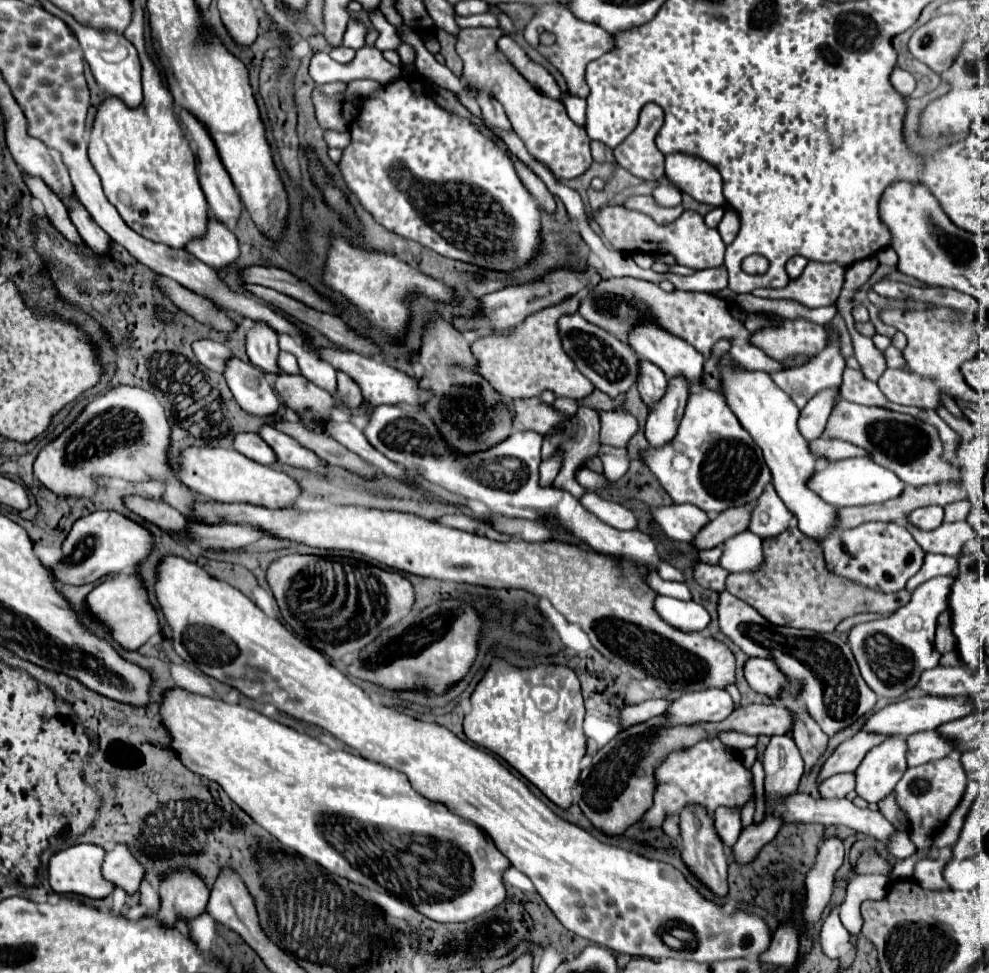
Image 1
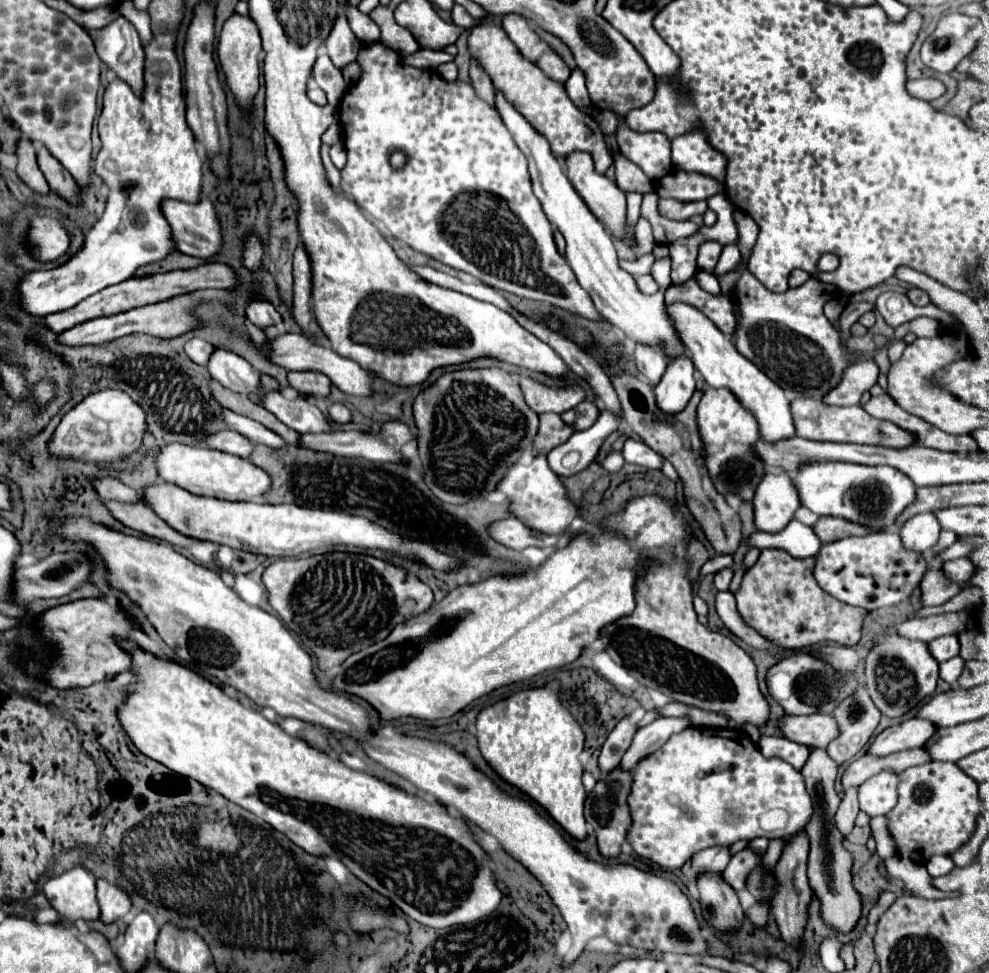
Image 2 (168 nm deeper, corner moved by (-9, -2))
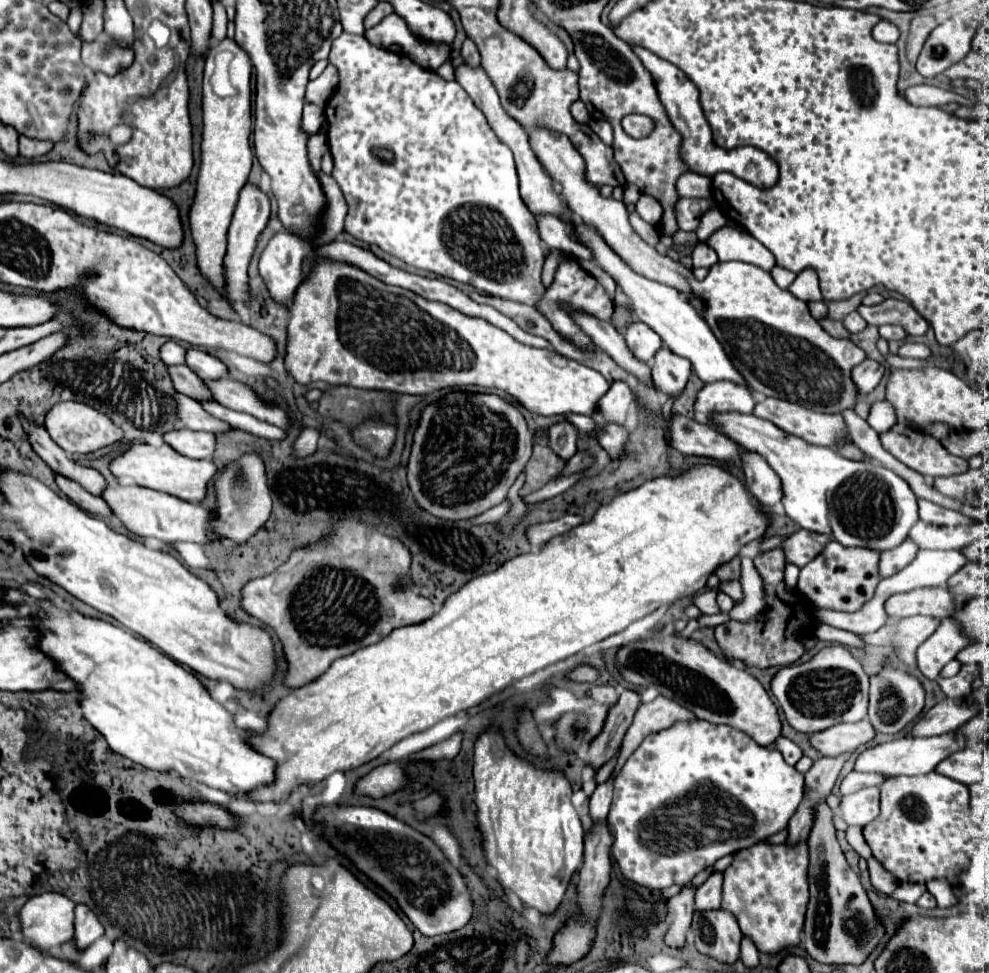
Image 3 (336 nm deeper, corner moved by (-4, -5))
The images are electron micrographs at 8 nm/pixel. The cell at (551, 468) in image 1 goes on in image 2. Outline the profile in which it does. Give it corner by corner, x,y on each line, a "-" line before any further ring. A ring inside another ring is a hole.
603,410
591,428
587,428
583,432
575,432
567,442
555,446
547,454
551,470
559,476
573,476
573,474
585,470
595,460
605,438
611,432
619,430
621,420
623,418
617,418
611,412

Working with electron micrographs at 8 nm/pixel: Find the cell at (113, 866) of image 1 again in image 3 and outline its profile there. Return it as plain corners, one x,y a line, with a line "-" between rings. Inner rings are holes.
76,905
74,909
74,945
76,949
84,951
102,935
104,935
104,927
98,921
98,917
86,905

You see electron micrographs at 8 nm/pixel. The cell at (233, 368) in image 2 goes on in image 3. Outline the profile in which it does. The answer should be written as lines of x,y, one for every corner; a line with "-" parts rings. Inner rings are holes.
188,347
186,349
186,365
200,377
200,379
218,379
218,377
226,377
226,365
208,355
206,351
202,349
194,349
194,347

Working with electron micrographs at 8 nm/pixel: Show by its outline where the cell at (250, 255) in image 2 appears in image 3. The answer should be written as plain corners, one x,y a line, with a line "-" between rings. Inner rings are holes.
246,183
240,191
240,199
238,199
238,205
236,205
236,211
234,211
234,217
232,217
232,225
228,229
228,253
226,253
226,259
224,259
224,267
226,267
226,279
228,279
228,285
226,285
226,291
230,295
230,301
242,301
246,303
248,299
248,263
250,263
250,257
254,253
254,247
256,247
256,237
260,235
260,231
264,231
266,223
268,223
268,217
270,217
270,199
268,195
252,185
252,183

